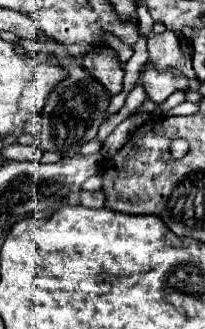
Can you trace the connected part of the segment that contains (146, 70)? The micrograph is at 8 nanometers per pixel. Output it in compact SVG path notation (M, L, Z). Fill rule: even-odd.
M142 66L140 84L144 86L148 98L156 104L162 104L172 92L188 90L188 80L178 70L158 72L152 66Z

